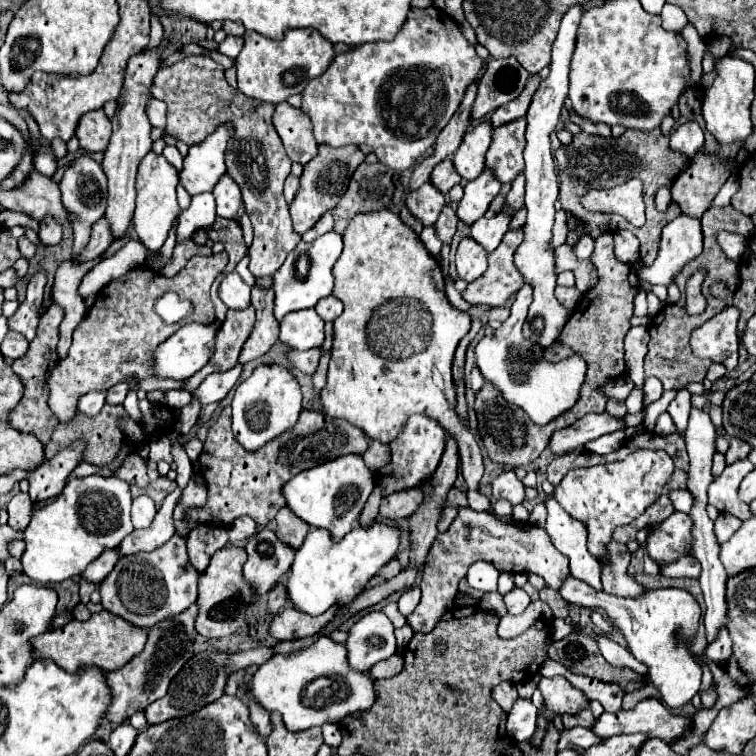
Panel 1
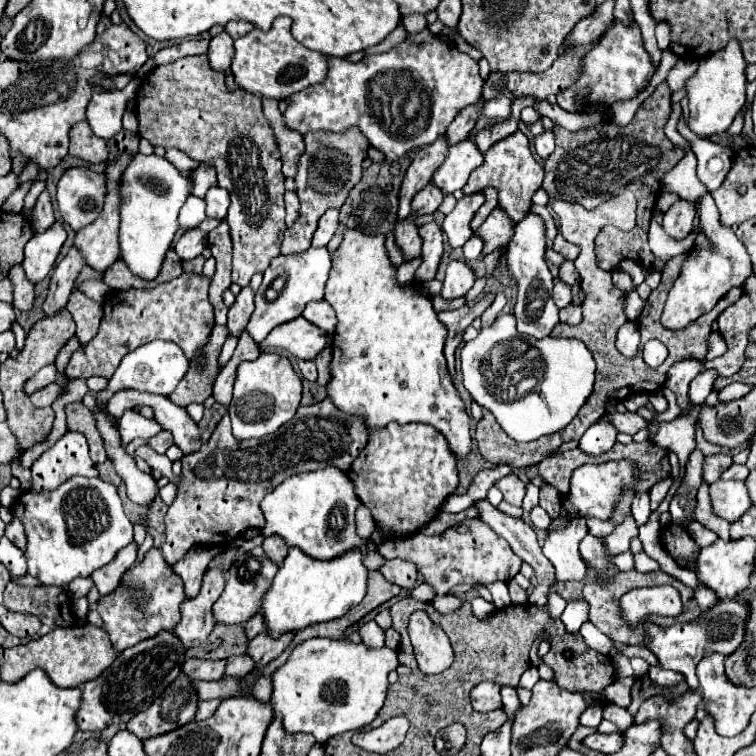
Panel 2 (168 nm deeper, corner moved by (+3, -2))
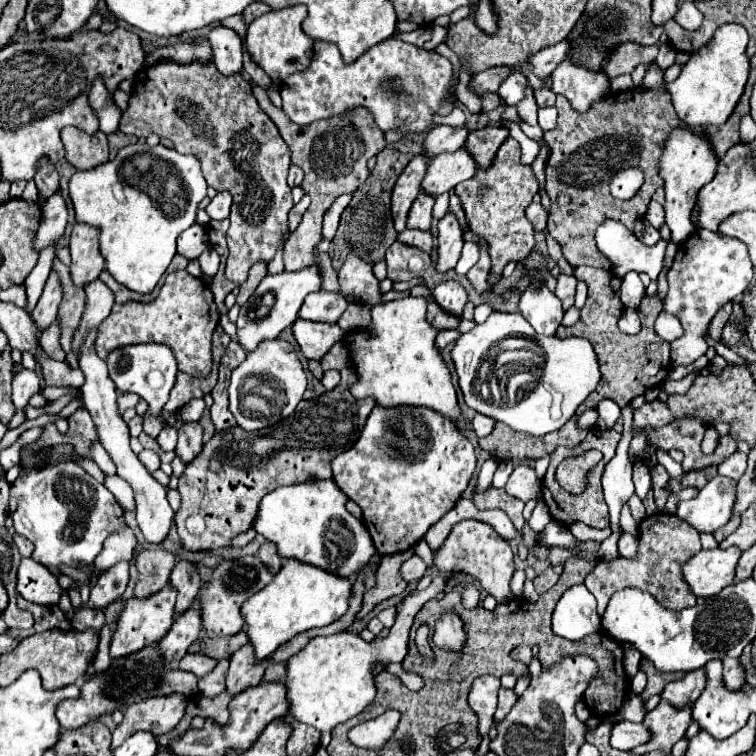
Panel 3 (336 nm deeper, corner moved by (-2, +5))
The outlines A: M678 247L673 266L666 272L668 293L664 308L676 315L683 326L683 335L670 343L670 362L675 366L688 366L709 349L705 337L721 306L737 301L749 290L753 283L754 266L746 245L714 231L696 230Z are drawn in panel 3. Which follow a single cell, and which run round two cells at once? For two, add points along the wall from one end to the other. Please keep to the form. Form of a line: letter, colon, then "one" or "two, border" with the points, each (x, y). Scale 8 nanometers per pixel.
A: one

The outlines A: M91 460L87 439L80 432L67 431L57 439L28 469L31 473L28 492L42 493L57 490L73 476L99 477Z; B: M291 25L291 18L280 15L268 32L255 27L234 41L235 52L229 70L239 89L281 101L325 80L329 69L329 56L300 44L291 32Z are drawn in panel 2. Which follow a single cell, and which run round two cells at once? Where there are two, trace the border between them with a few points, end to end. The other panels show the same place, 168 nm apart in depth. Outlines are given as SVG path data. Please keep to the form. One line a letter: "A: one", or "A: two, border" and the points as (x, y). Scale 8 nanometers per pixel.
A: one
B: one

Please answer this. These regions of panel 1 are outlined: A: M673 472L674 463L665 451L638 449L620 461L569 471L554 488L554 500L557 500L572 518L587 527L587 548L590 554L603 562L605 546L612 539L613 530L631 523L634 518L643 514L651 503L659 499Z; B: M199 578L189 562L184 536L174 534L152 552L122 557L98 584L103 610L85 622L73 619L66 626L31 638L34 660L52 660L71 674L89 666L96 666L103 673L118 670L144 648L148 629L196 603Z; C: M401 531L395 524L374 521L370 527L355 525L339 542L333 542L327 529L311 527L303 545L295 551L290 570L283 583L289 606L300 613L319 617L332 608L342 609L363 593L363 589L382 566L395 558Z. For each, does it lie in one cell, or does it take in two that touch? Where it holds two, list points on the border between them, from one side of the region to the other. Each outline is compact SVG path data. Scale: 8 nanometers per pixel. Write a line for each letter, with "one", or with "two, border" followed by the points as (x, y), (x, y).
A: one
B: two, border (103, 609), (119, 615), (137, 628), (147, 629)
C: one

